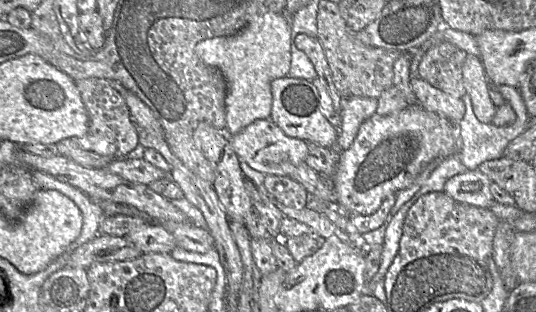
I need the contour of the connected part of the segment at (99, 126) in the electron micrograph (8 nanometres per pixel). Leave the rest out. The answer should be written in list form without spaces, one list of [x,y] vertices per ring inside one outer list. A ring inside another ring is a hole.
[[[86,78],[75,82],[89,117],[88,132],[77,139],[77,144],[101,156],[125,158],[137,146],[138,134],[123,97],[104,78]]]

